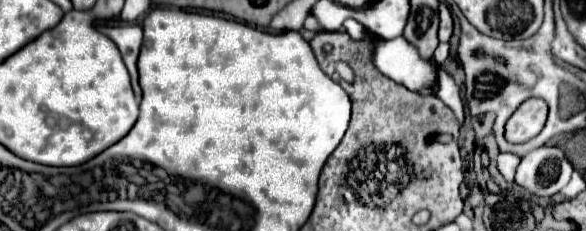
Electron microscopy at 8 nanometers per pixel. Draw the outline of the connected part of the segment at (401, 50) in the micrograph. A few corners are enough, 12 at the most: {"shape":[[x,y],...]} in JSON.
{"shape":[[404,37],[376,39],[373,61],[414,93],[434,87],[438,65]]}

